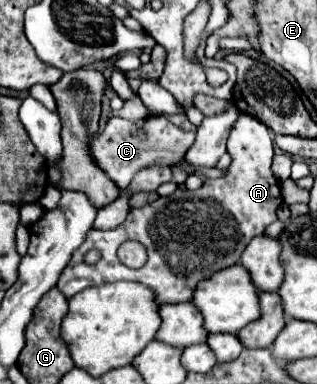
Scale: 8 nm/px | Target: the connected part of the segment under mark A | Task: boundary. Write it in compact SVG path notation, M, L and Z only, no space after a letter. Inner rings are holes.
M241 114L231 128L227 152L231 156L231 164L223 178L205 180L199 190L175 190L171 196L161 196L149 206L131 208L127 220L113 230L89 230L85 242L75 250L69 266L63 270L57 288L67 298L73 298L89 286L131 280L149 286L161 304L189 302L195 286L203 278L237 264L251 238L263 234L265 228L277 220L277 208L283 198L279 180L271 172L275 152L267 126L249 114ZM125 240L139 240L145 244L149 260L143 268L131 270L117 260L117 248ZM93 248L101 252L101 260L85 264L83 258Z

